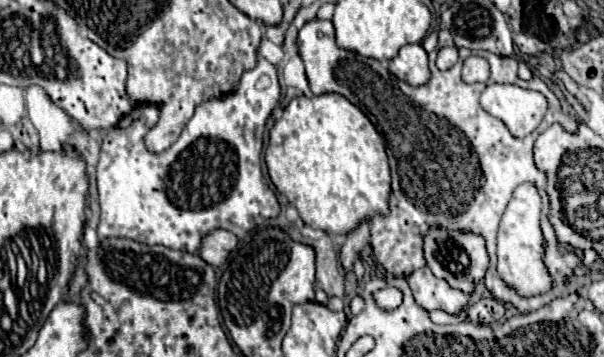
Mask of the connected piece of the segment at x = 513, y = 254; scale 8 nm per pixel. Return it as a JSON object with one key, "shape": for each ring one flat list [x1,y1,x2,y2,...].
{"shape":[[520,184,502,216,498,228,498,274,520,296,536,296,550,290,552,278,548,276,542,256,544,238,540,232,540,196,532,184]]}

